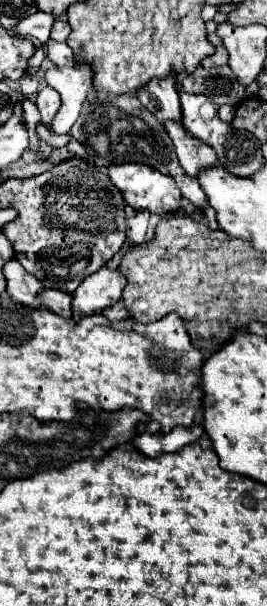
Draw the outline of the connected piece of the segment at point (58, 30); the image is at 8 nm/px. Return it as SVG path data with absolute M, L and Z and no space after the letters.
M56 21L56 23L52 25L52 33L50 33L52 39L56 39L56 41L66 41L68 35L70 35L70 25L68 25L68 23Z

